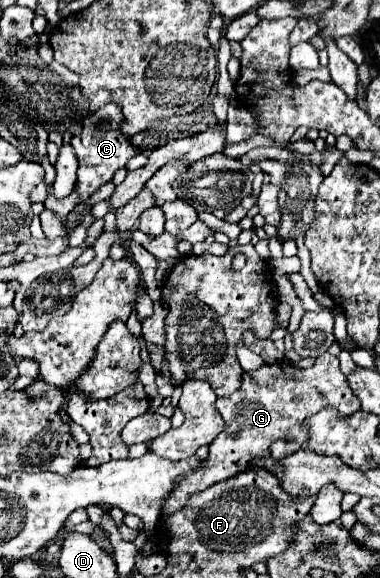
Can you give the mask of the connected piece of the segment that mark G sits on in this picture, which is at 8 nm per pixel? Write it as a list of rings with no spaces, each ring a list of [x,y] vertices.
[[[325,353],[315,359],[315,365],[309,369],[297,369],[289,365],[289,379],[283,379],[283,365],[263,365],[257,371],[249,371],[243,375],[241,389],[229,397],[217,399],[217,411],[225,421],[225,429],[211,443],[209,457],[201,463],[197,471],[185,475],[185,479],[177,481],[177,487],[169,493],[169,499],[161,503],[161,515],[171,515],[181,511],[193,493],[205,491],[213,483],[223,479],[231,479],[233,475],[247,471],[253,459],[261,459],[261,455],[271,453],[271,443],[277,439],[295,441],[299,445],[309,441],[309,431],[305,431],[303,423],[317,411],[325,407],[337,409],[341,415],[353,415],[361,409],[359,399],[353,395],[347,377],[339,369],[339,359]]]

